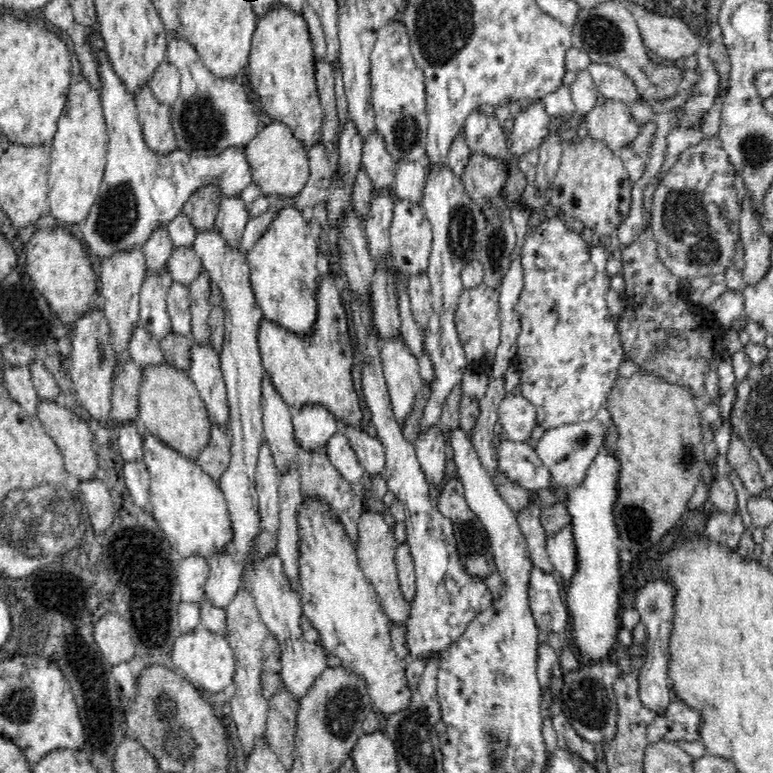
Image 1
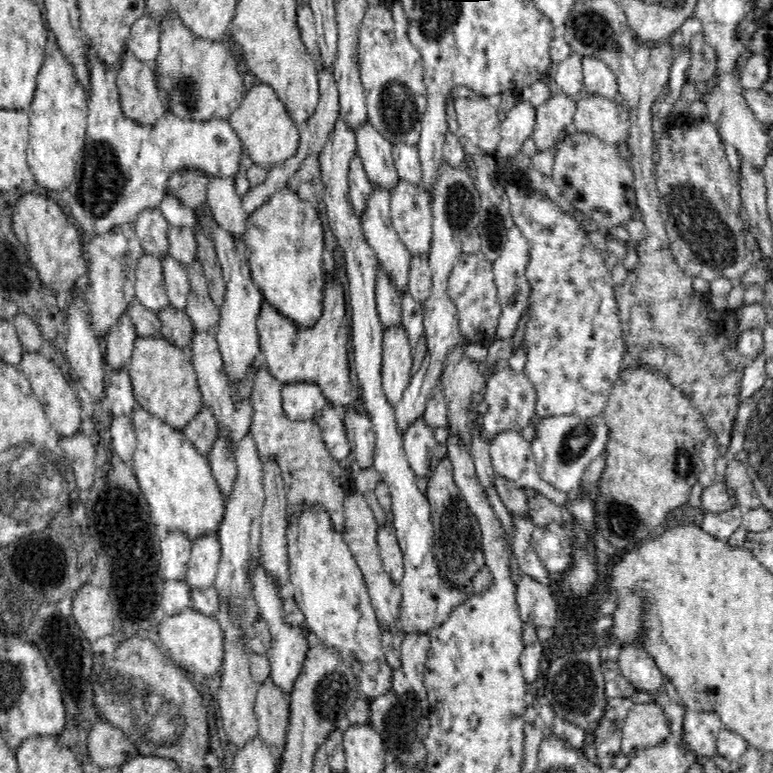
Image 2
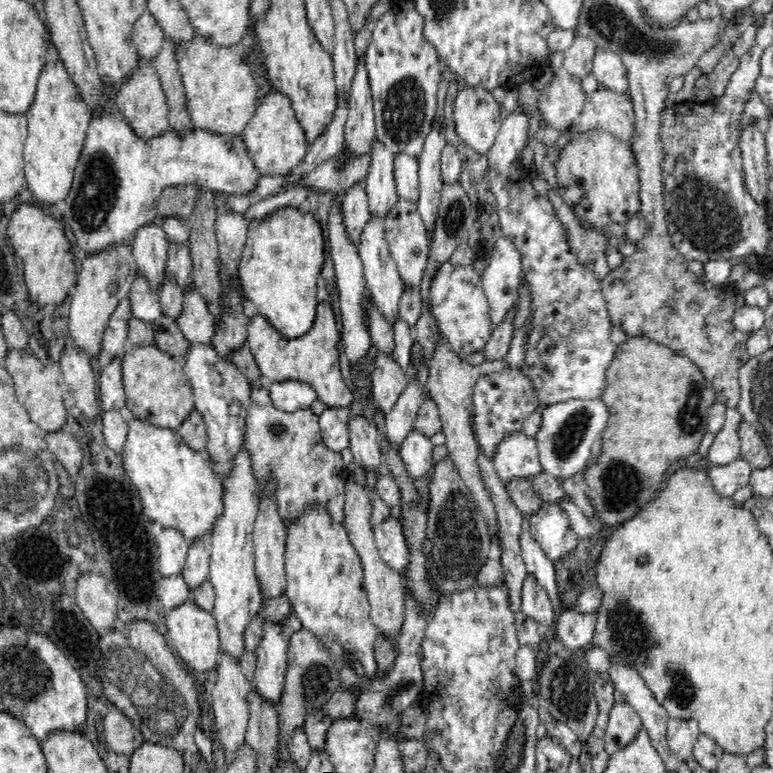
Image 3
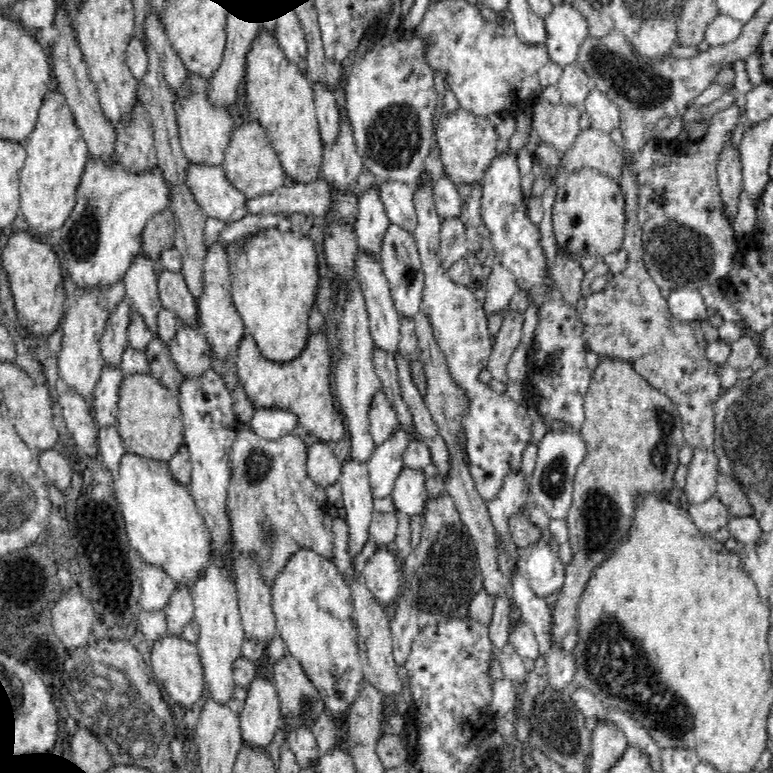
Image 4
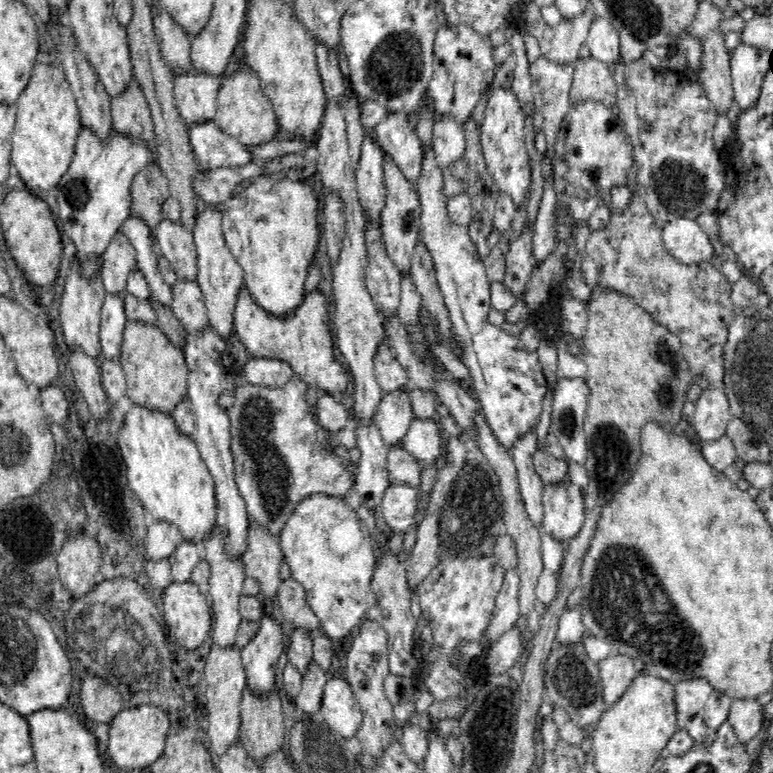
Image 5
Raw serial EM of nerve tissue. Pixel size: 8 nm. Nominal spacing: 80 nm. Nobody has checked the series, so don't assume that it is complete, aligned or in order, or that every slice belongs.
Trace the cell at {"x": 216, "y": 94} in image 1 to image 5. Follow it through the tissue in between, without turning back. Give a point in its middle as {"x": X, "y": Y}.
{"x": 196, "y": 93}

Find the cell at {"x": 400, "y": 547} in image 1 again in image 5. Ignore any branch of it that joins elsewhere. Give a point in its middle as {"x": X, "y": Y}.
{"x": 400, "y": 504}

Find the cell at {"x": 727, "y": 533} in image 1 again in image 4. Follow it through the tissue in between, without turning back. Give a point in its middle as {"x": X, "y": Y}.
{"x": 711, "y": 517}

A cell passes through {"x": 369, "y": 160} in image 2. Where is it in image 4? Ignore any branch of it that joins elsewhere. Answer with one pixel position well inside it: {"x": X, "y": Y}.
{"x": 373, "y": 222}

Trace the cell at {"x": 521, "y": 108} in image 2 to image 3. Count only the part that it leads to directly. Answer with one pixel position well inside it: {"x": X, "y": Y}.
{"x": 568, "y": 350}

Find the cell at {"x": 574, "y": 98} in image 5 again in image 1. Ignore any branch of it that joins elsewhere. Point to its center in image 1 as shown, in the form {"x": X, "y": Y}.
{"x": 612, "y": 122}

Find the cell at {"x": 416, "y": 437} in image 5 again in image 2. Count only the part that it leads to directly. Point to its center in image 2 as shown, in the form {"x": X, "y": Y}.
{"x": 419, "y": 441}

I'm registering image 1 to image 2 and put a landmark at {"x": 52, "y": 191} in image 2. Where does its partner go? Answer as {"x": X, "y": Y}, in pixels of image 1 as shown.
{"x": 68, "y": 231}

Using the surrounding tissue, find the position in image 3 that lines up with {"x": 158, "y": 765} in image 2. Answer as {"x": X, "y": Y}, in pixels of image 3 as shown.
{"x": 163, "y": 756}

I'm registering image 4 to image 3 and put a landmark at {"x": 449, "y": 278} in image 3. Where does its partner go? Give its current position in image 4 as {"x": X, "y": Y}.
{"x": 447, "y": 298}

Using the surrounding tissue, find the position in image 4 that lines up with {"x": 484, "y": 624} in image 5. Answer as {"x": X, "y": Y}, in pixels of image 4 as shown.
{"x": 474, "y": 682}

